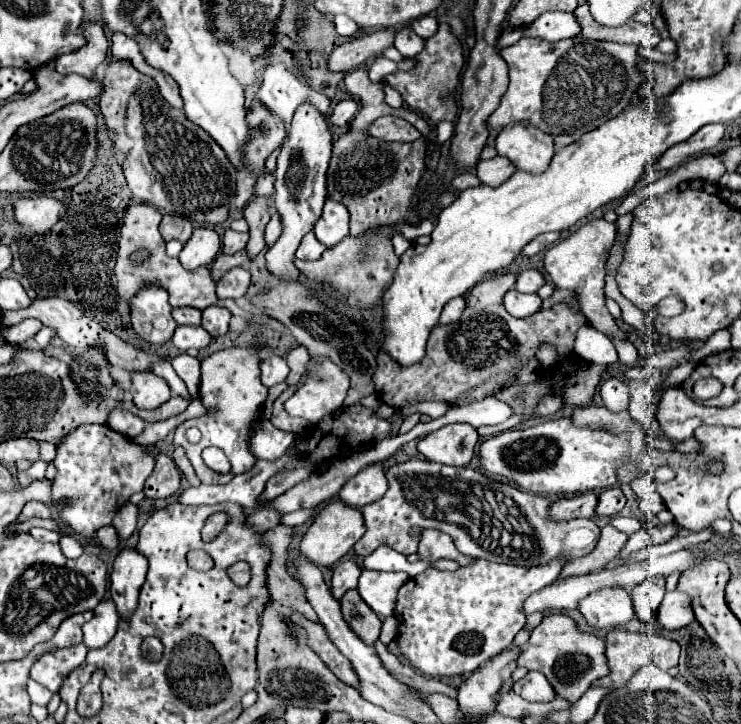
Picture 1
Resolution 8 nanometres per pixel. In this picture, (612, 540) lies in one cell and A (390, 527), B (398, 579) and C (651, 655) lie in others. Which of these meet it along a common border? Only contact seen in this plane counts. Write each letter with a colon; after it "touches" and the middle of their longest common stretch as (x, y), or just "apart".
A: touches (590, 552)
B: apart
C: apart

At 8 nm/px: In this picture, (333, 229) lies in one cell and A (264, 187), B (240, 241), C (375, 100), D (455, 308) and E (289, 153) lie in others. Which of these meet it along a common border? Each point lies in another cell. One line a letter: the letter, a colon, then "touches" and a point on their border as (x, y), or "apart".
A: apart
B: apart
C: touches (346, 209)
D: apart
E: touches (320, 216)

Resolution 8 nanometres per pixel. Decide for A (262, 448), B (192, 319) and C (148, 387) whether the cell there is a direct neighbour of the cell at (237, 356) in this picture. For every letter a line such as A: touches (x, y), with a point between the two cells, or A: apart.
A: touches (251, 438)
B: apart
C: apart

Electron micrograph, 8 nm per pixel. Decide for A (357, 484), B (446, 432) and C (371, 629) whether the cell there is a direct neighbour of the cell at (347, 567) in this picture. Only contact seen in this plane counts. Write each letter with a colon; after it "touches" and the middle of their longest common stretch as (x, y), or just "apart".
A: apart
B: apart
C: touches (347, 591)

